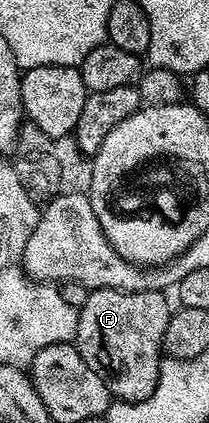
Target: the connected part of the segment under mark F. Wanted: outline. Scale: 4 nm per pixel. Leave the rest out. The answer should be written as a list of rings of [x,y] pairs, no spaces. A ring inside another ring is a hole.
[[[93,290],[86,304],[79,307],[74,345],[82,360],[98,372],[113,399],[141,402],[154,392],[160,379],[166,324],[174,313],[164,297],[159,290]]]

